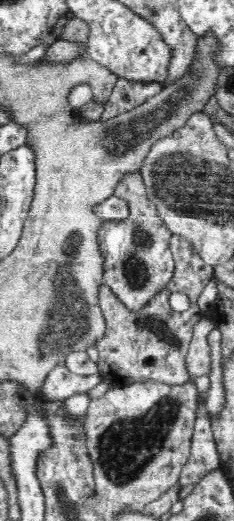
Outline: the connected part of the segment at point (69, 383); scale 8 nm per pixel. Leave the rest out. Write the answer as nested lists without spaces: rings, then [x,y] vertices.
[[[63,364],[57,365],[45,377],[43,387],[40,389],[46,400],[62,400],[72,397],[76,393],[86,393],[93,387],[96,387],[103,379],[99,371],[94,375],[82,378],[73,374]]]

